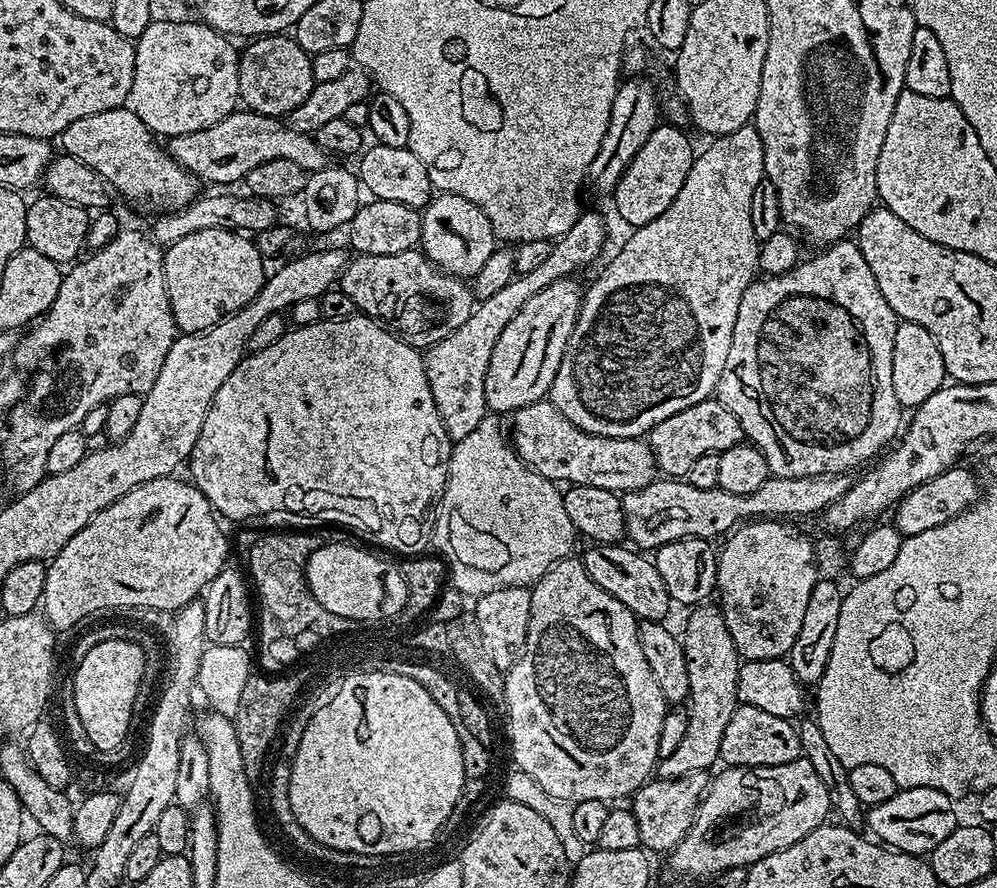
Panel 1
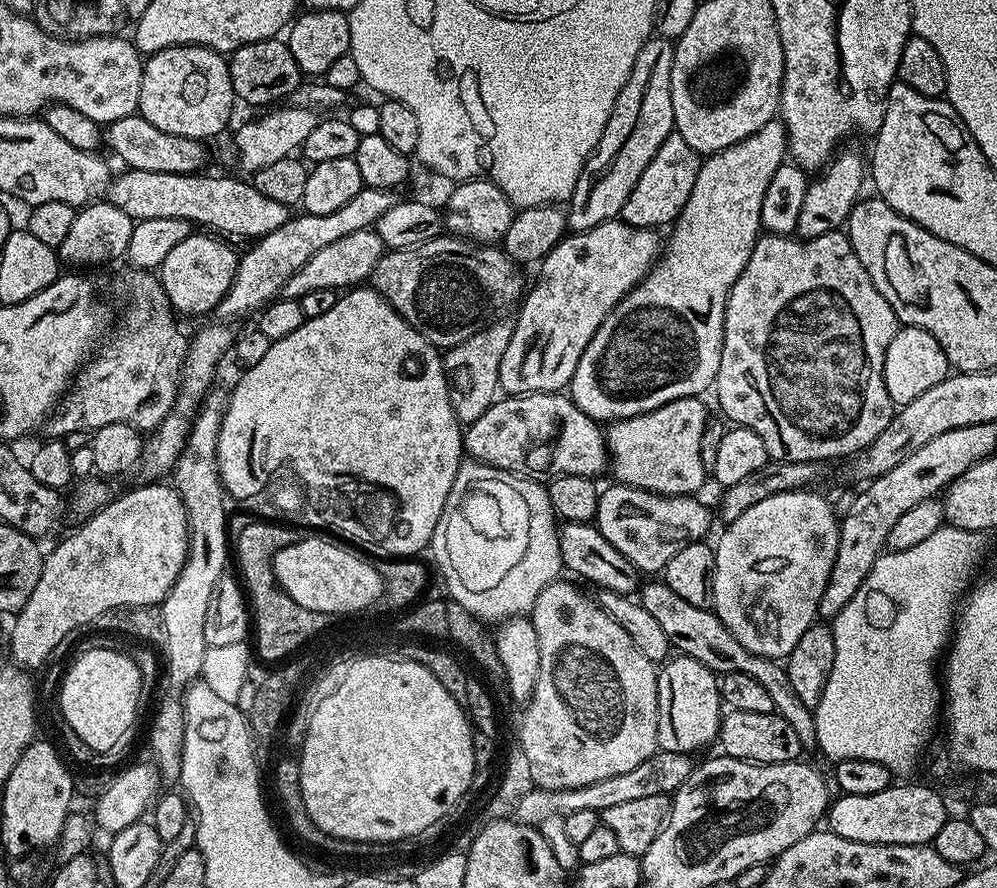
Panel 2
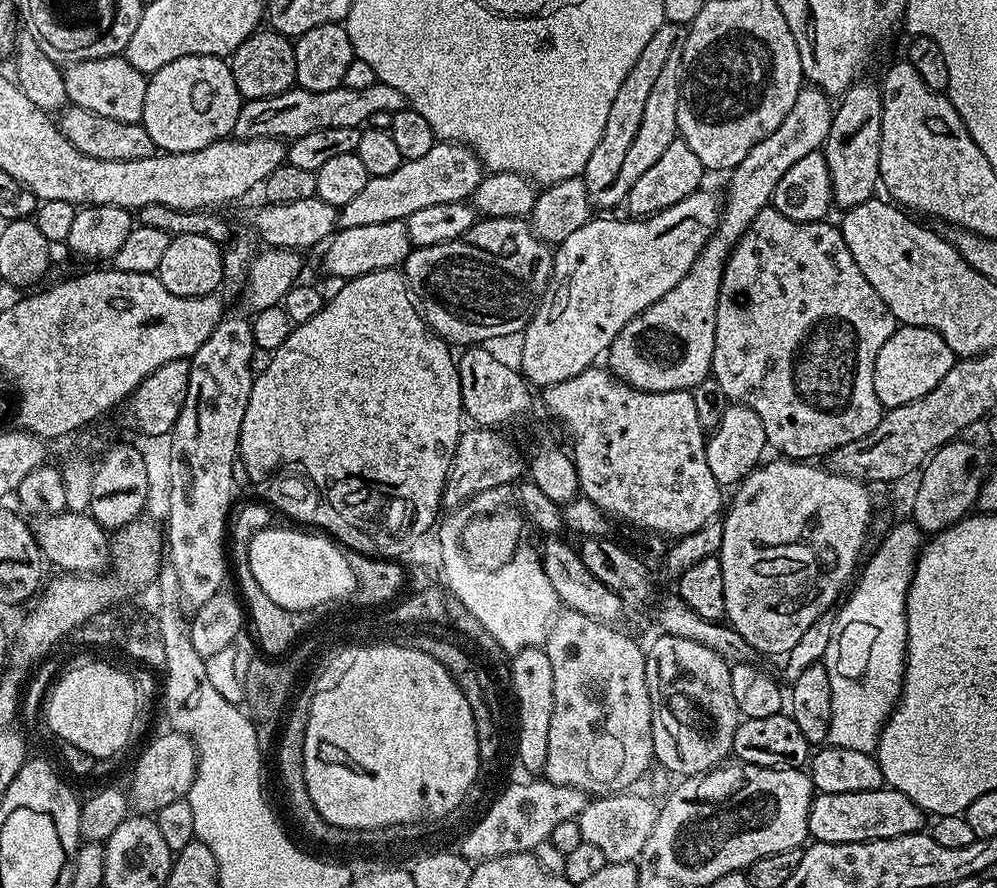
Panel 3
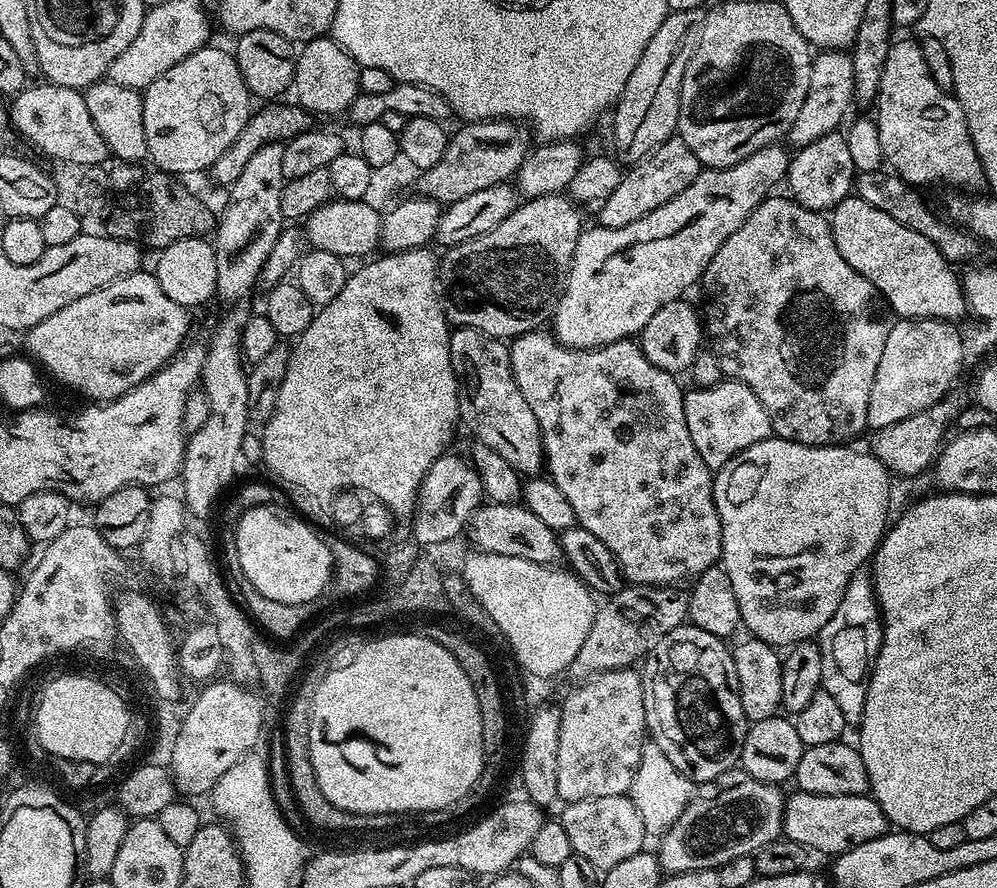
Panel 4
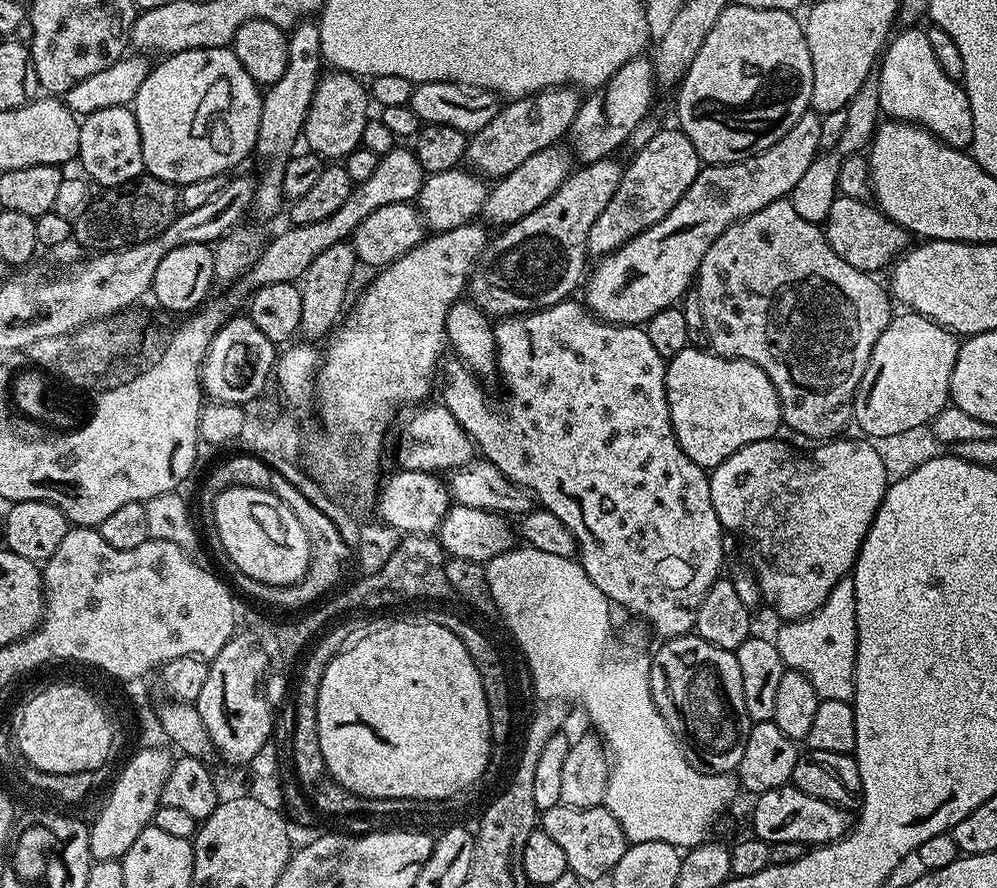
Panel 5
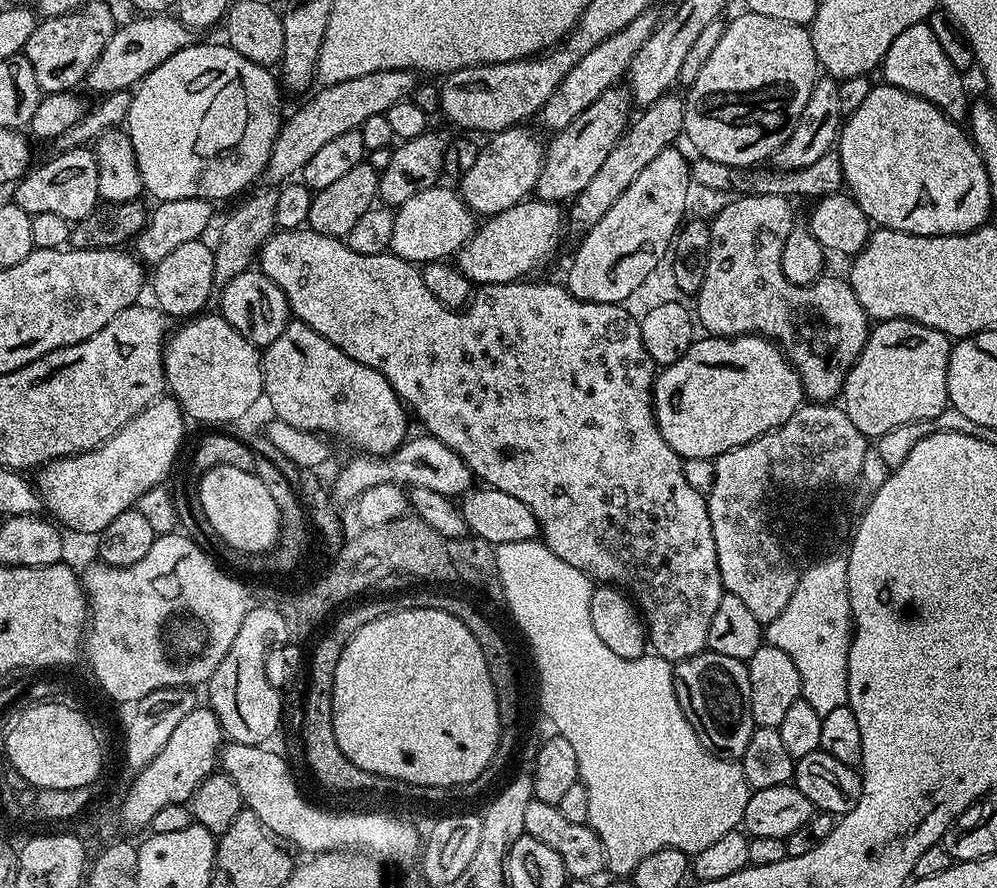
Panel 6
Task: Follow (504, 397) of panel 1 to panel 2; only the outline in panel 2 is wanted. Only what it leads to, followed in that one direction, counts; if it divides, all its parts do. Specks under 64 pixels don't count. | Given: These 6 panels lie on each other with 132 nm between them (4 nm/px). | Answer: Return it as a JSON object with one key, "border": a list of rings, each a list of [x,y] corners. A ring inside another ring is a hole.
{"border":[[[617,218],[615,220],[607,220],[605,224],[594,226],[585,232],[574,232],[565,235],[563,239],[549,250],[547,256],[540,260],[538,269],[540,269],[540,277],[536,280],[536,285],[527,289],[526,295],[523,297],[522,303],[519,305],[520,317],[515,317],[514,334],[510,334],[510,346],[506,346],[506,354],[502,354],[502,366],[500,367],[500,388],[510,396],[525,396],[527,392],[560,392],[567,389],[572,382],[572,375],[578,366],[578,358],[582,358],[582,350],[586,350],[586,346],[590,342],[590,338],[594,338],[594,334],[598,330],[598,326],[602,326],[602,322],[610,314],[610,310],[617,302],[631,290],[634,285],[639,284],[644,279],[645,274],[652,269],[652,265],[656,263],[662,252],[662,240],[656,237],[657,233],[650,228],[635,228],[624,223],[623,220]]]}

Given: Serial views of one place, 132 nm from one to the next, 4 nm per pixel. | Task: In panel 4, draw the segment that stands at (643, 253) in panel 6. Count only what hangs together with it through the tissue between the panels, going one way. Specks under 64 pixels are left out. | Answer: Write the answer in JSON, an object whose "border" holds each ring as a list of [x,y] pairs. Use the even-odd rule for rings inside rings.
{"border":[[[673,134],[662,146],[658,146],[641,160],[637,160],[623,173],[618,186],[613,194],[607,198],[606,204],[598,213],[598,224],[601,228],[617,228],[618,226],[630,226],[638,218],[650,214],[650,210],[658,210],[666,202],[674,198],[674,194],[682,194],[694,178],[702,170],[699,158],[686,146],[686,142],[679,134]]]}

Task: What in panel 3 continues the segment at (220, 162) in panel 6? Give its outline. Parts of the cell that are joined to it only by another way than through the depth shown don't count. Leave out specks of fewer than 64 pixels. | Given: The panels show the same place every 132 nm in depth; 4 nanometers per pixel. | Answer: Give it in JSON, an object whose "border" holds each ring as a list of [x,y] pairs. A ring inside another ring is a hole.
{"border":[[[187,56],[148,76],[142,123],[160,152],[197,152],[232,136],[241,103],[242,97],[227,59]]]}

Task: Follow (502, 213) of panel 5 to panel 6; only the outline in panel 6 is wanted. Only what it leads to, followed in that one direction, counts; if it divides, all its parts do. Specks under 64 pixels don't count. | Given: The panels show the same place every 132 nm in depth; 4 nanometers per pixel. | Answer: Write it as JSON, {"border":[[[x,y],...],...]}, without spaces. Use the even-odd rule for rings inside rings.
{"border":[[[623,87],[606,90],[606,94],[602,94],[602,98],[594,102],[594,106],[582,110],[582,114],[578,114],[578,118],[574,118],[570,126],[555,133],[551,137],[552,141],[547,141],[542,170],[534,189],[535,199],[549,200],[551,204],[576,199],[576,195],[590,184],[590,178],[598,174],[603,160],[609,156],[610,150],[614,150],[624,129],[628,127],[628,104],[630,105],[630,96]]]}

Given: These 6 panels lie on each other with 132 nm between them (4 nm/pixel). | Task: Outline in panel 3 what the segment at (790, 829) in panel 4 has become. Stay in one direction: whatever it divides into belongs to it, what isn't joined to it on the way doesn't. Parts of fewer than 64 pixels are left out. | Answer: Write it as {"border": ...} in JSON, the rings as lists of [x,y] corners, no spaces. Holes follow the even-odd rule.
{"border":[[[890,787],[866,790],[858,794],[813,795],[808,819],[808,834],[821,844],[853,844],[867,840],[898,838],[902,834],[914,834],[926,824],[926,814],[917,804],[910,802],[906,794]]]}

